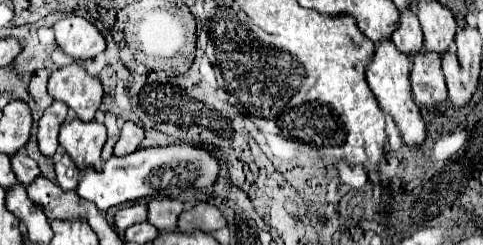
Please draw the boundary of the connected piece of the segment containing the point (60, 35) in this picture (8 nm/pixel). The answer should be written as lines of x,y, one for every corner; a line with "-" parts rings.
64,17
52,29
56,33
56,45
72,59
94,59
106,47
102,33
84,17

